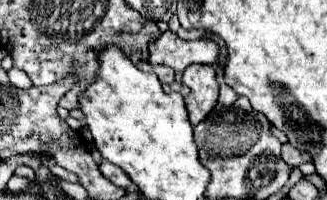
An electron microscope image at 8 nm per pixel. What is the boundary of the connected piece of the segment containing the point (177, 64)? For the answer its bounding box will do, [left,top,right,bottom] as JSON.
[149,32,219,72]

